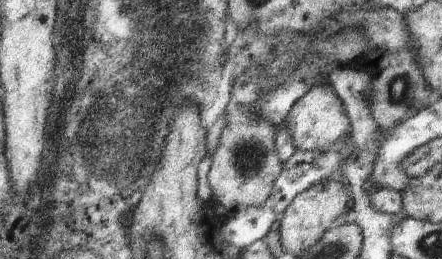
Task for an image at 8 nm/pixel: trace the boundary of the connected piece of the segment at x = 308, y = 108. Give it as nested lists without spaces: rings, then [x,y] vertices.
[[[328,83],[314,85],[305,97],[297,101],[288,115],[287,122],[278,126],[278,128],[282,127],[288,127],[292,131],[298,149],[315,151],[316,153],[324,153],[336,143],[348,141],[349,138],[352,138],[351,132],[353,130],[344,101],[332,84]]]

